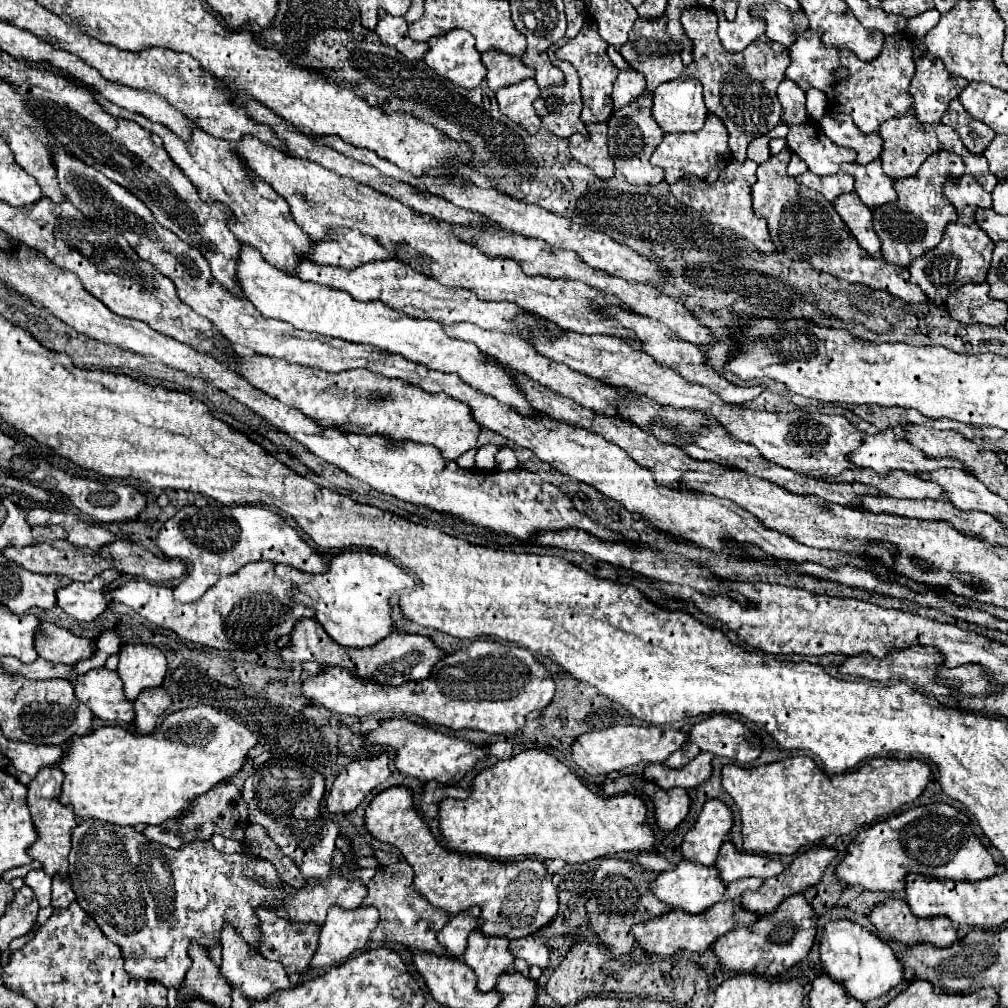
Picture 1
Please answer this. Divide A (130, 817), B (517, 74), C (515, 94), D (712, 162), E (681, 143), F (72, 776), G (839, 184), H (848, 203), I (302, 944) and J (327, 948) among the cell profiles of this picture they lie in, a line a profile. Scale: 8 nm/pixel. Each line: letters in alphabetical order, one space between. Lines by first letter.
A F
B
C
D E
G
H
I
J

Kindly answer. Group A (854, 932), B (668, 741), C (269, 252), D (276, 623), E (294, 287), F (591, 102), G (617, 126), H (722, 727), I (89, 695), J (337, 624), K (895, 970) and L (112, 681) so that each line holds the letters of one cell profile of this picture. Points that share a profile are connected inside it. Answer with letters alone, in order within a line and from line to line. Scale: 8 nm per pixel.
A K
B
C
D
E
F
G
H
I L
J

